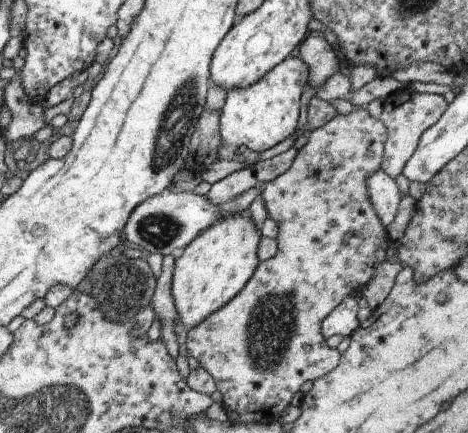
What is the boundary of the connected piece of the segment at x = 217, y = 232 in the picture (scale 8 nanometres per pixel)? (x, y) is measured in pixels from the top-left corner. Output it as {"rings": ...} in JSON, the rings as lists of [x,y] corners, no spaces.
{"rings":[[[246,210],[215,222],[185,247],[183,256],[174,264],[172,279],[174,306],[185,328],[197,328],[245,288],[260,262],[257,256],[260,236],[259,228]]]}

